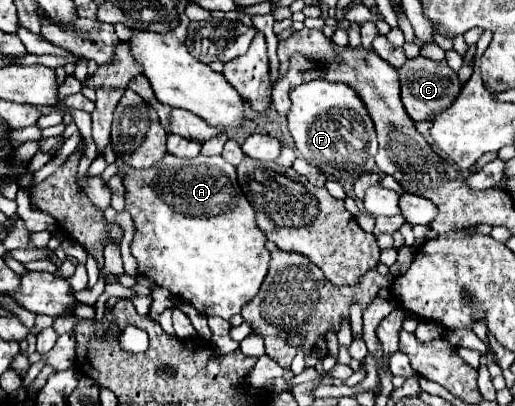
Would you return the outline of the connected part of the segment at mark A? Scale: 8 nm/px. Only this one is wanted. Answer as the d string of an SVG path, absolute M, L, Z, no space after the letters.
M165 155L165 159L157 165L157 167L151 167L151 171L133 171L131 167L125 167L127 169L127 177L123 181L125 189L127 189L127 199L125 199L125 207L127 211L131 213L133 221L135 221L135 239L133 239L133 257L137 259L137 269L141 275L149 277L155 285L161 285L165 289L169 289L171 295L191 303L199 313L211 317L211 315L217 315L217 317L223 317L223 319L229 319L231 315L237 315L241 313L243 305L247 305L259 291L267 271L269 271L269 251L265 249L265 243L267 243L267 235L257 227L255 223L255 211L253 207L249 205L249 201L245 199L243 191L241 191L241 185L237 181L237 173L235 173L235 167L231 163L227 163L223 157L205 157L205 155L199 155L195 159L177 159L173 155Z

